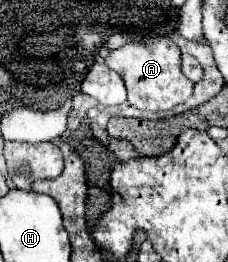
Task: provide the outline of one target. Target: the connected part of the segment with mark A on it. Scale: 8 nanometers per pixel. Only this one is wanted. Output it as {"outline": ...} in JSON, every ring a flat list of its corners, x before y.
{"outline":[[149,37,143,43,129,43,121,49,115,49,109,53,109,57,105,59,105,63,109,67,113,67,115,73,119,73,125,81,127,87,127,97,129,97,129,104,137,109,145,109,145,111,153,112,153,120,155,120,155,113,163,113,163,111,171,111,173,107,185,103,191,95,193,95,193,83,183,75,181,71,181,51,179,47,169,39,169,37]]}

